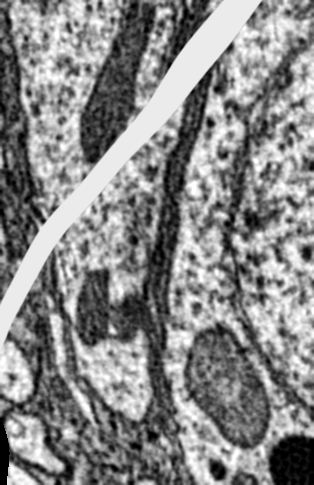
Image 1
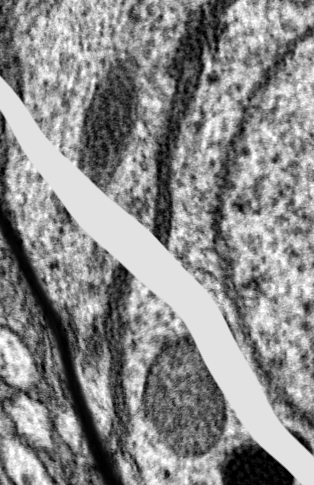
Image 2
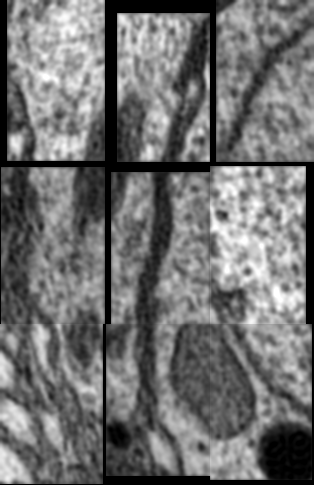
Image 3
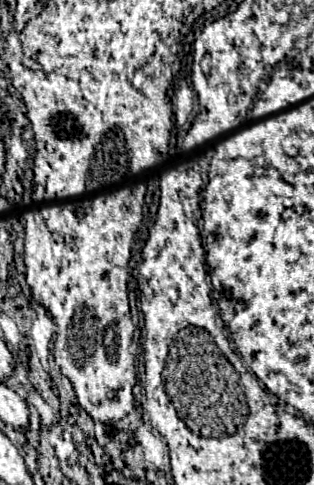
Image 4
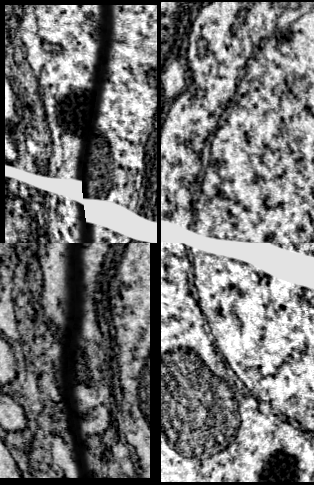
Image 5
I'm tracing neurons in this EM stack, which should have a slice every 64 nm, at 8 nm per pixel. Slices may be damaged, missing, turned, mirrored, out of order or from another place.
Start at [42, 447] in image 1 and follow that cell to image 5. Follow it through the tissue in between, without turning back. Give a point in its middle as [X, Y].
[5, 411]

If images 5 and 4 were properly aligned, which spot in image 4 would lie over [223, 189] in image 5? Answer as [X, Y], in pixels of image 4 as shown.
[227, 183]

